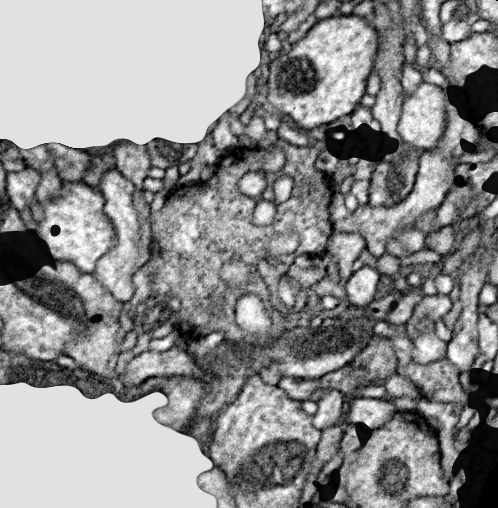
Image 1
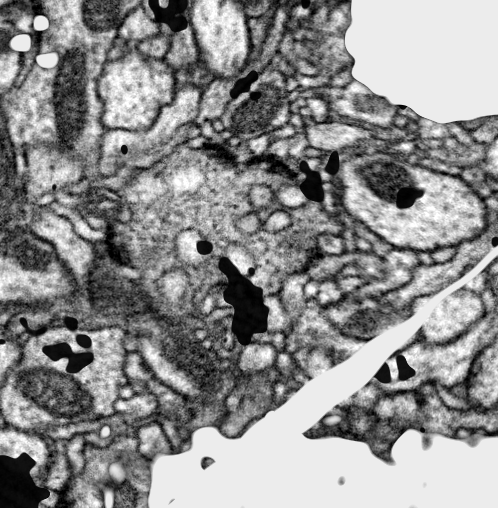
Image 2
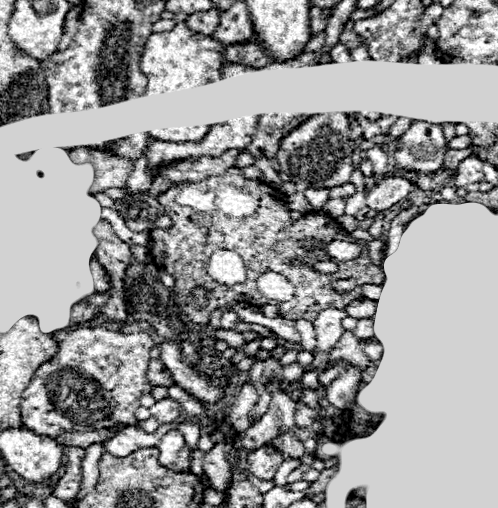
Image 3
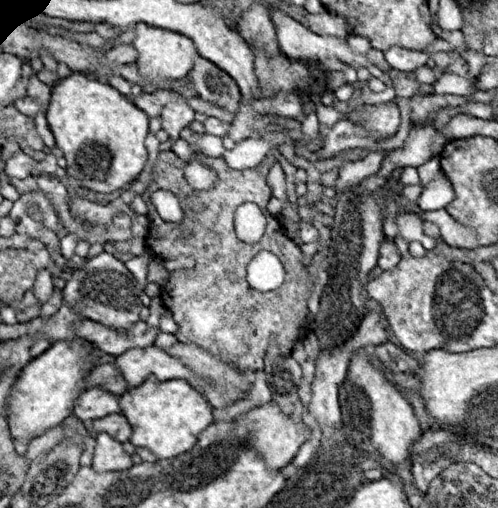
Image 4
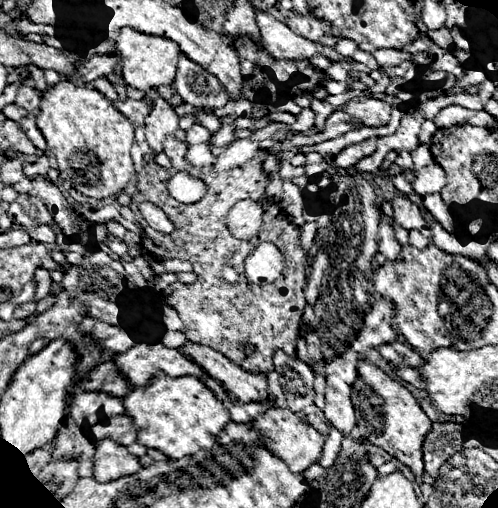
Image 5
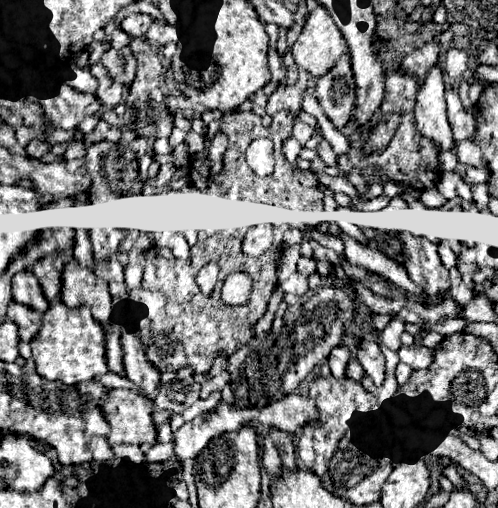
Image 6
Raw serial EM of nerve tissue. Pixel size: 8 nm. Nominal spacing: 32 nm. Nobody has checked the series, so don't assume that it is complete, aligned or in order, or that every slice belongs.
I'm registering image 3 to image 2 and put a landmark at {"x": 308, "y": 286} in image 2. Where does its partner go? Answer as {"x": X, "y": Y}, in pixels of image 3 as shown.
{"x": 347, "y": 321}

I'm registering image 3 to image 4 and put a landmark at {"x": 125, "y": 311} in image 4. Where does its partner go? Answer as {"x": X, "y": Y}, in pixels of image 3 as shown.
{"x": 291, "y": 154}

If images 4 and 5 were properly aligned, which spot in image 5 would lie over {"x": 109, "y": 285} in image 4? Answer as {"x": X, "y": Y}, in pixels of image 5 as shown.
{"x": 108, "y": 282}

